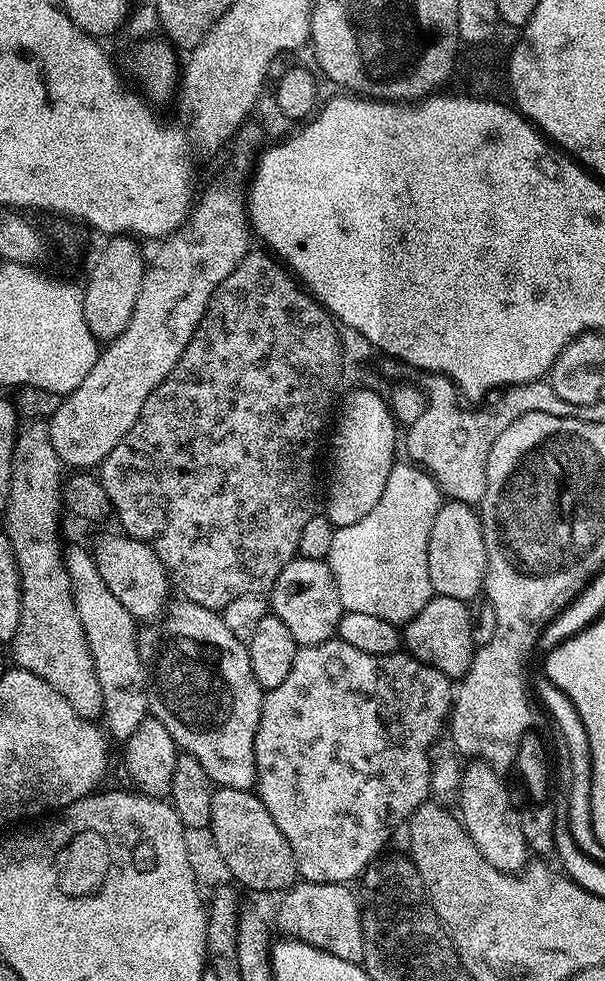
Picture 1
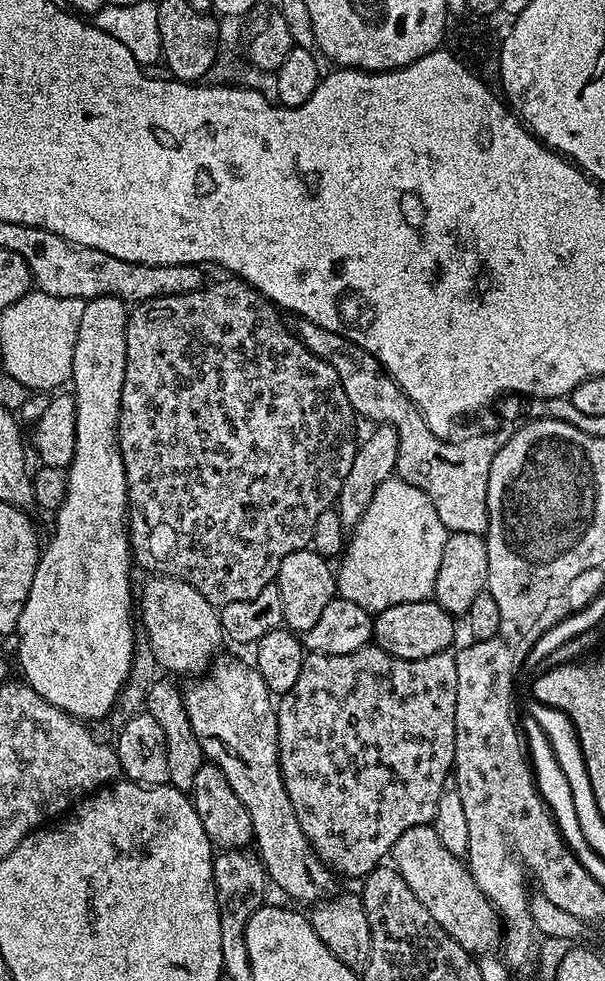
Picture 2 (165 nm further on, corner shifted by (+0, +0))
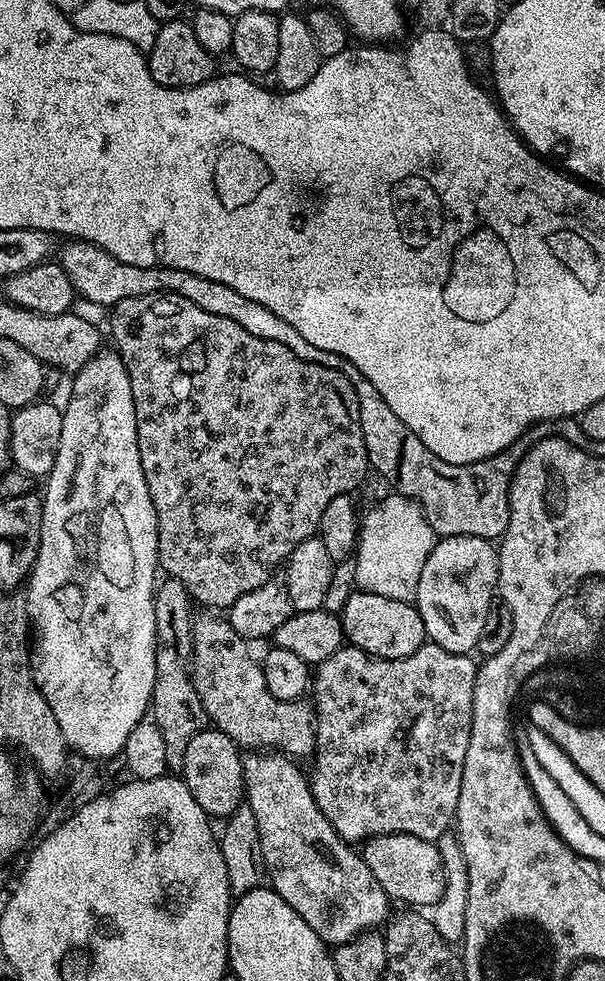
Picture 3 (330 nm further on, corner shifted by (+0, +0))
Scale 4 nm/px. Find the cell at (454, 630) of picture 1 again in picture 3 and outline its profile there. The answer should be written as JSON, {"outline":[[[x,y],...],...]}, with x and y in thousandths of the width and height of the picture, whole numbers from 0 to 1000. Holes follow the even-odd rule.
{"outline":[[[583,601],[565,625],[569,651],[580,660],[598,663],[607,669],[630,673],[671,671],[704,654],[704,638],[686,615],[658,610],[631,610]]]}

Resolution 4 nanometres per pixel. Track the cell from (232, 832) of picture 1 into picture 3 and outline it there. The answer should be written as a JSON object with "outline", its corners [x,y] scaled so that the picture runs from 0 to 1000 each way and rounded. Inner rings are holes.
{"outline":[[[339,740],[307,760],[307,773],[301,784],[304,800],[321,809],[321,818],[334,822],[345,834],[385,832],[405,814],[403,777],[398,764],[372,746],[355,740]]]}

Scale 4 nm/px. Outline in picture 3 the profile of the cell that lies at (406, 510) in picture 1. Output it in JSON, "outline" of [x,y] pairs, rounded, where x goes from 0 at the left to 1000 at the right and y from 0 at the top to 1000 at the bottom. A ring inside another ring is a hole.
{"outline":[[[646,504],[628,510],[595,531],[595,548],[588,551],[588,599],[597,603],[631,606],[631,610],[686,613],[691,589],[711,561],[717,561],[722,545],[688,510]]]}

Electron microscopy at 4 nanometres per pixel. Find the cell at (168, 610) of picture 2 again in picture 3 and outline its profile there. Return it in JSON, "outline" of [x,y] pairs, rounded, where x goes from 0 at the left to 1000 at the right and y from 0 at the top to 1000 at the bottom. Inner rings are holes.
{"outline":[[[326,627],[317,633],[317,671],[314,674],[314,684],[317,686],[317,694],[321,695],[321,703],[327,703],[327,712],[334,716],[334,720],[340,724],[345,735],[364,745],[372,746],[387,757],[403,765],[455,765],[468,767],[471,771],[484,773],[514,772],[522,765],[522,727],[517,719],[507,713],[498,712],[493,714],[461,714],[453,712],[453,707],[446,707],[446,703],[440,703],[440,691],[436,690],[436,683],[428,672],[423,673],[410,666],[413,661],[412,653],[392,648],[390,643],[377,637],[375,631],[369,627],[364,628],[331,628]]]}

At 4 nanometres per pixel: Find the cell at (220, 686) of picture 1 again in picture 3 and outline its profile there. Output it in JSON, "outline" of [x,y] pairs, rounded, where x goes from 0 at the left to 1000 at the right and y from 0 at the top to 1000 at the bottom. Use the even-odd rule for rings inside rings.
{"outline":[[[455,765],[412,766],[402,777],[403,809],[426,838],[446,904],[544,964],[626,947],[643,937],[645,914],[612,891],[600,872],[590,865],[587,869],[526,826],[504,784],[501,787],[484,772]]]}

